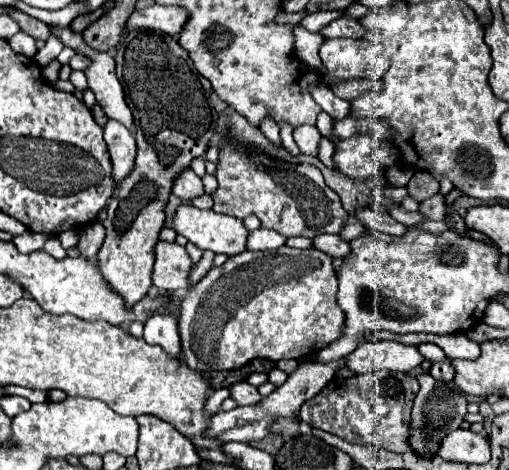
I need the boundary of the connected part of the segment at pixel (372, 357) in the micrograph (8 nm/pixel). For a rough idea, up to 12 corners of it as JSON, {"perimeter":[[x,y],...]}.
{"perimeter":[[364,342],[346,356],[356,374],[410,372],[424,356],[402,342]]}

